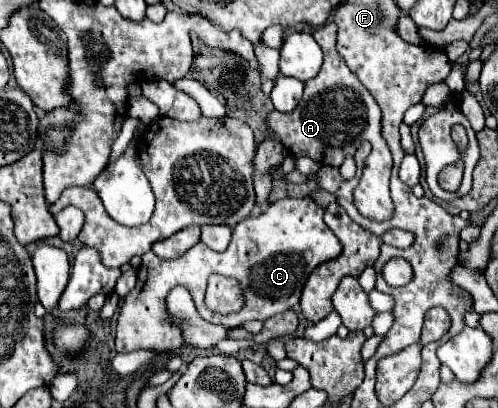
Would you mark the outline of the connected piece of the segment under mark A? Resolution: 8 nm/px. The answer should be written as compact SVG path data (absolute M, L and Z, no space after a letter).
M326 22L320 28L316 28L314 40L320 44L324 52L322 70L318 72L318 76L306 82L304 96L292 112L284 114L274 110L264 118L264 122L268 134L278 138L288 148L290 154L308 156L324 166L338 168L344 162L344 158L352 156L362 142L370 142L370 134L378 130L380 108L374 96L366 90L358 76L350 72L350 68L342 62L342 56L336 52L334 22Z

